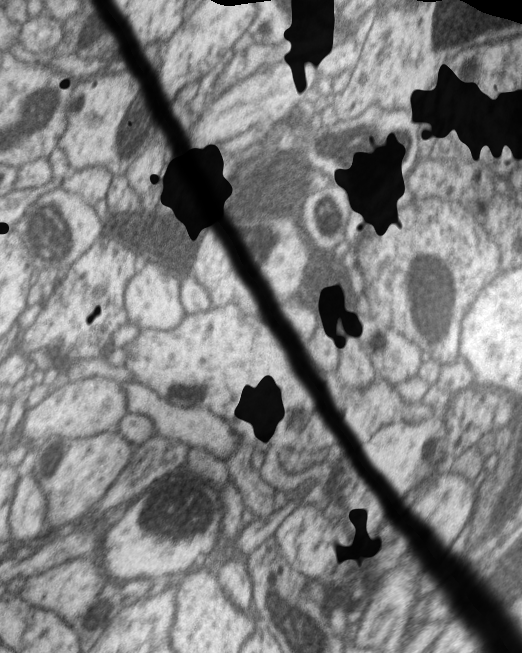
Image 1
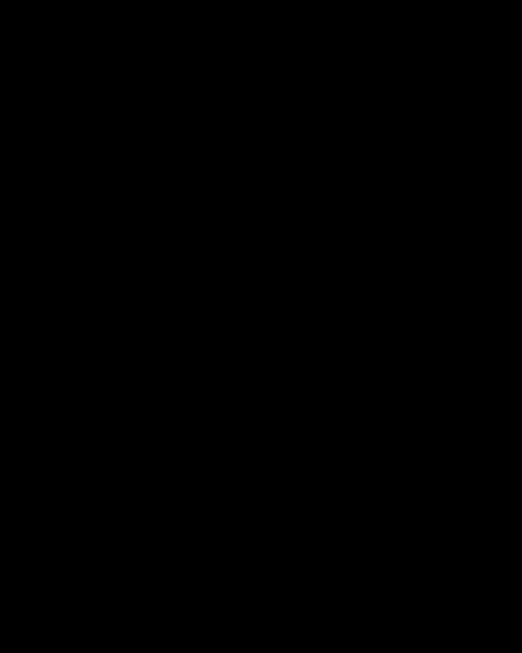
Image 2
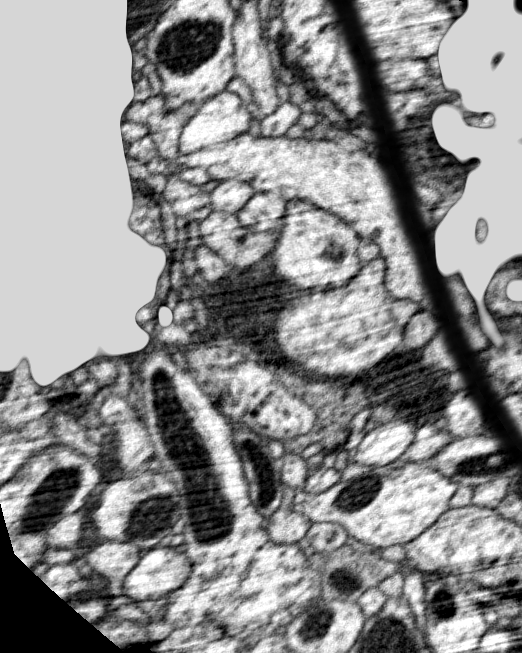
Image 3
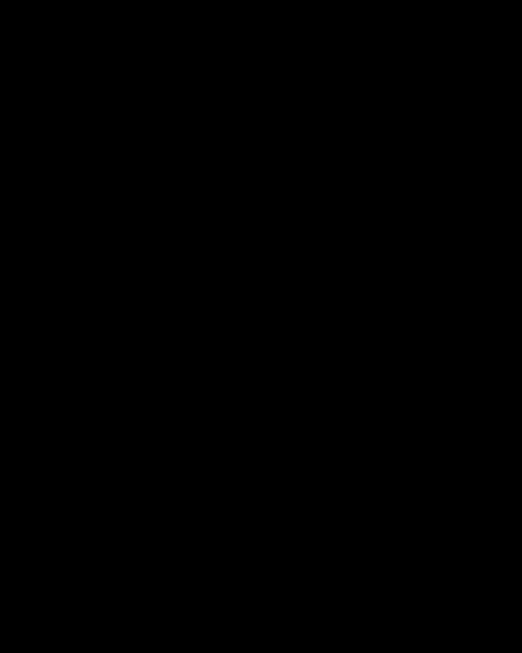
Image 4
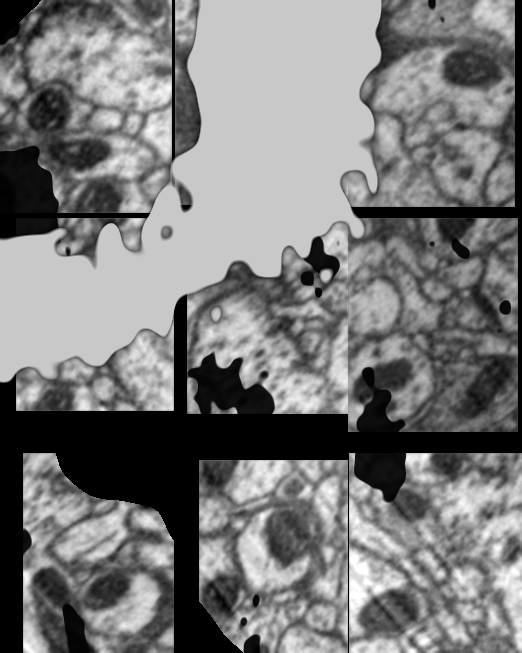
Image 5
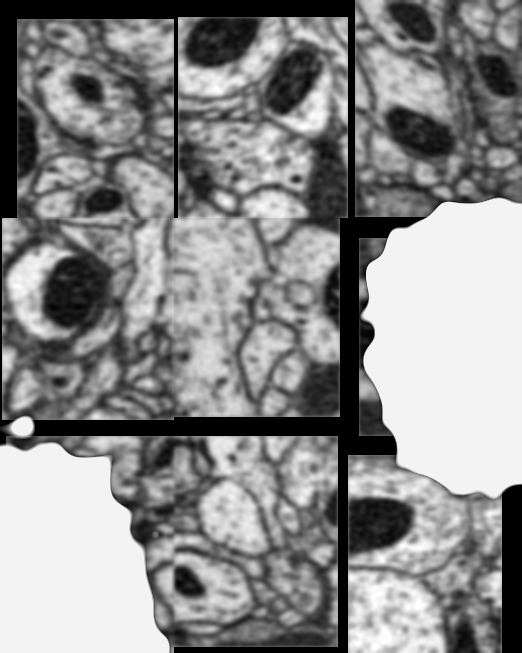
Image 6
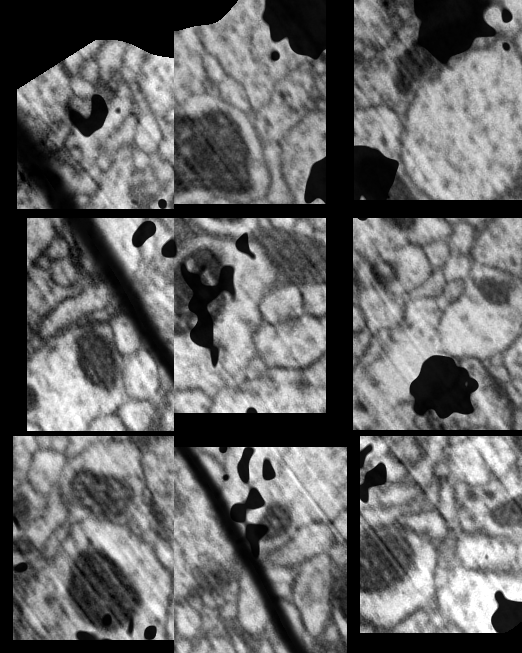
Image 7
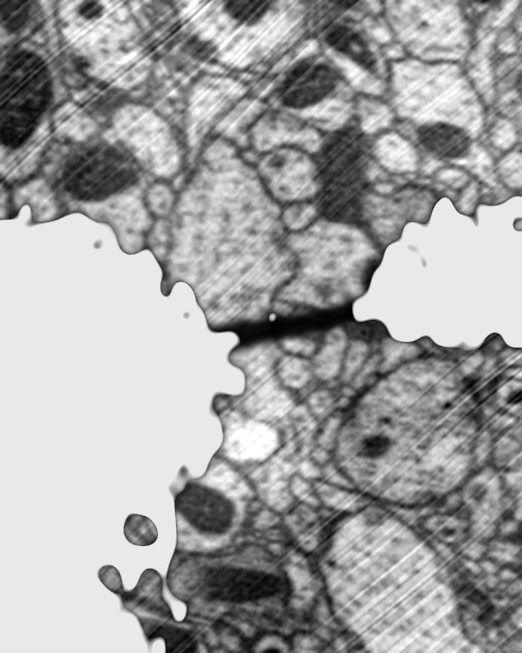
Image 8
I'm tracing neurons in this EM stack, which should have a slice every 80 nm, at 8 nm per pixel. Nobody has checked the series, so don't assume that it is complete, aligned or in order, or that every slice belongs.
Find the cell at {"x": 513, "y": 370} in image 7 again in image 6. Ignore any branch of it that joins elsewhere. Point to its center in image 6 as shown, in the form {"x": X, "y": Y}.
{"x": 161, "y": 551}

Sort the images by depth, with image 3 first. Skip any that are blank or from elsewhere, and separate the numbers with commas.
3, 8, 5, 6, 1, 7

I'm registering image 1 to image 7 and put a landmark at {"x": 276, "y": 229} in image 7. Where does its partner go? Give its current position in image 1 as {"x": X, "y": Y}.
{"x": 338, "y": 256}

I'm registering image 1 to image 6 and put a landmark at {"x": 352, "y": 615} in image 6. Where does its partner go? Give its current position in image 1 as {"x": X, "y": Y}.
{"x": 509, "y": 353}

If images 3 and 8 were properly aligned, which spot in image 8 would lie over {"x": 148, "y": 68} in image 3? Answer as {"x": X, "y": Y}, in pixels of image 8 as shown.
{"x": 247, "y": 528}

